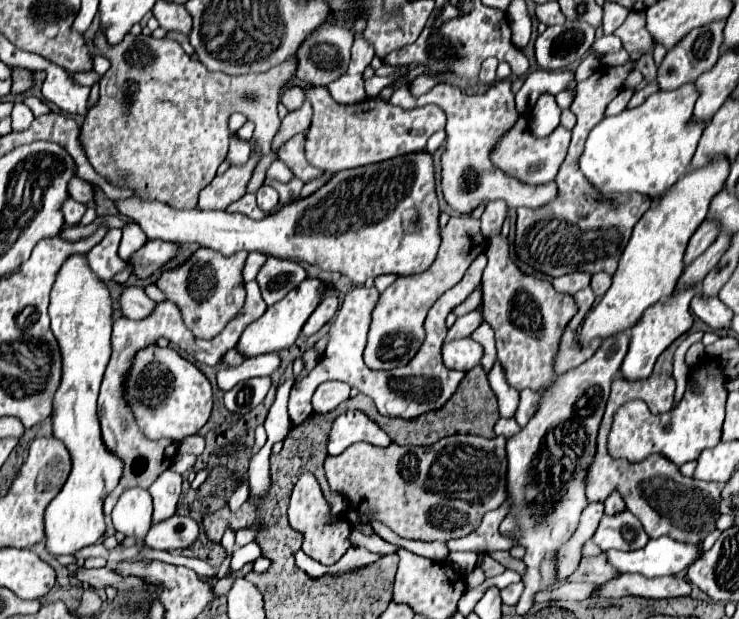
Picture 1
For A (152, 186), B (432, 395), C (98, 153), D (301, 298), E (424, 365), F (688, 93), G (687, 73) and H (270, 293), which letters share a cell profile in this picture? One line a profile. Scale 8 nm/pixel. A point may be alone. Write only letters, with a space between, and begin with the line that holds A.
A C
B E
D
F
G
H

